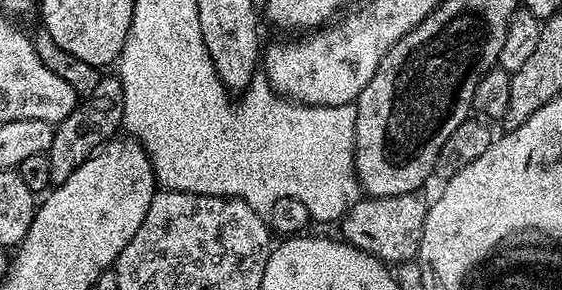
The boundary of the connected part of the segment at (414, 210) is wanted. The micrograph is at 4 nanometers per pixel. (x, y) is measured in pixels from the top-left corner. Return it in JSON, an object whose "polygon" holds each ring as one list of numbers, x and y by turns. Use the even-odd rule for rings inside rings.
{"polygon":[[410,192,400,196,361,198,341,221,342,239,388,266,403,264,406,260,414,261,419,255,421,230,425,230,425,214,429,207,428,201,423,201,421,197]]}

